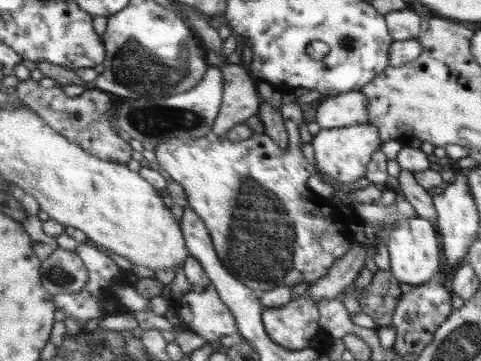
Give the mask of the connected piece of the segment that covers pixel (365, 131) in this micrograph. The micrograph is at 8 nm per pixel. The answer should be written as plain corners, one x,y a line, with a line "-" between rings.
369,123
355,124
332,129
321,129
311,141
314,147
314,157
318,173
322,179
328,175
337,186
341,183
354,183
366,173
366,163
372,161
372,157
382,143
378,128

